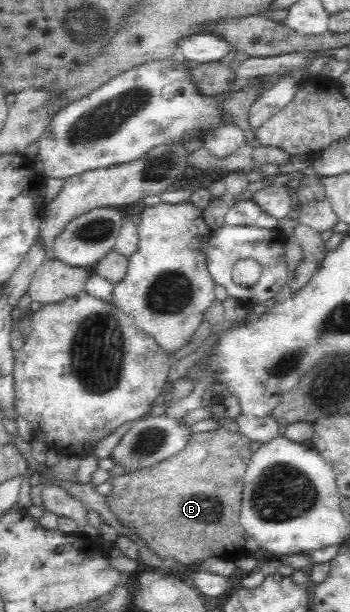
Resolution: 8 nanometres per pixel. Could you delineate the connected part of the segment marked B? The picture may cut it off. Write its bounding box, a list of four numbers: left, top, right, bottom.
[105,427,262,567]

